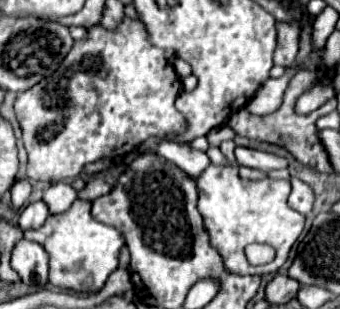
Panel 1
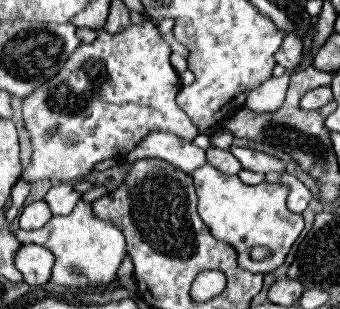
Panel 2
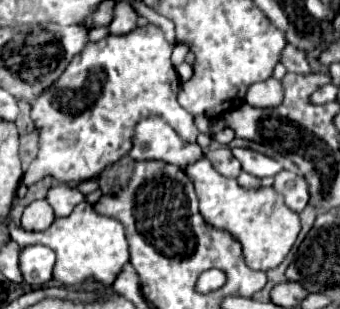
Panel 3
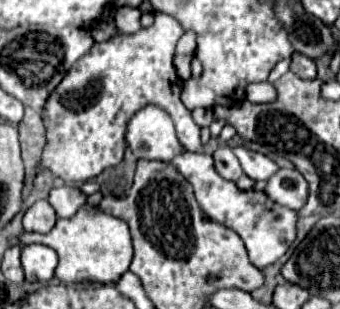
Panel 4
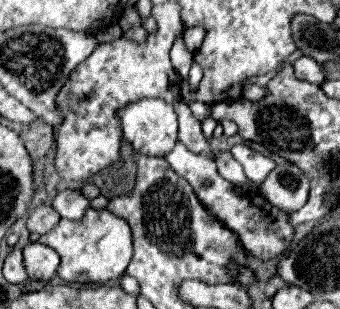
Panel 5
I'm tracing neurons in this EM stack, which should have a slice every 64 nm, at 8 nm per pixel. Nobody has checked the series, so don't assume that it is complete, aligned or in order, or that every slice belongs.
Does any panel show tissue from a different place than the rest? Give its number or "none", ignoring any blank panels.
none

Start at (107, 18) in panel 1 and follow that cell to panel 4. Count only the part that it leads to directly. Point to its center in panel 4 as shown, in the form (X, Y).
(128, 20)

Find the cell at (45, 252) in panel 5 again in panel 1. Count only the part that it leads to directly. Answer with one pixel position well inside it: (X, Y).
(32, 262)

